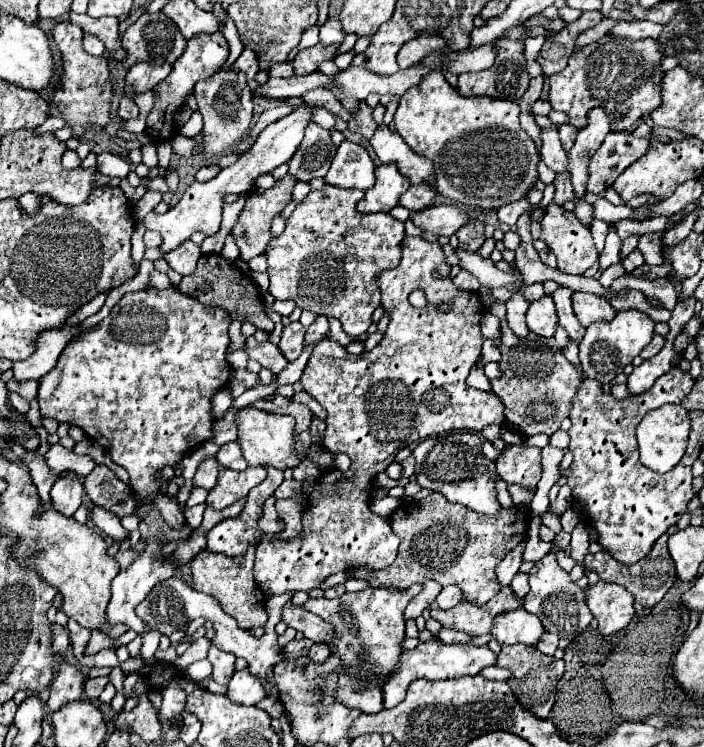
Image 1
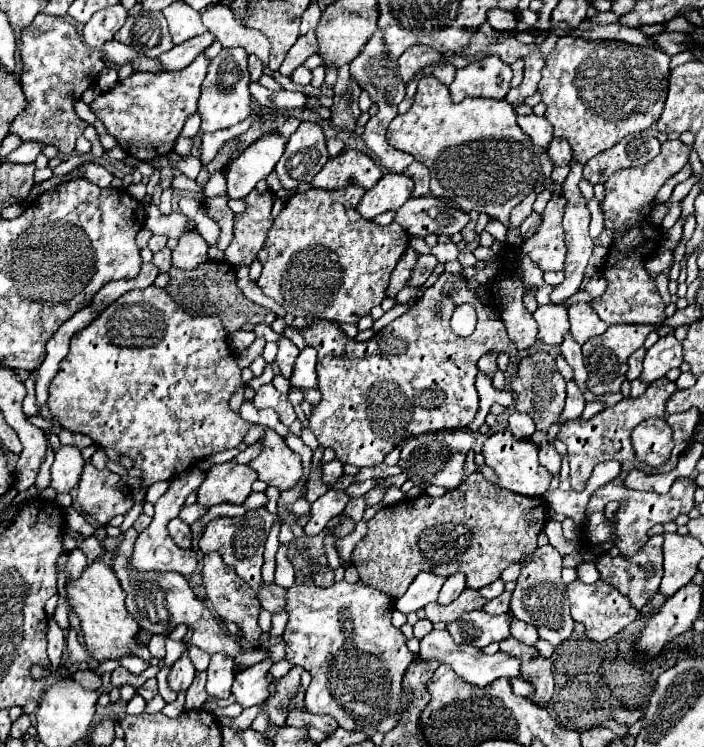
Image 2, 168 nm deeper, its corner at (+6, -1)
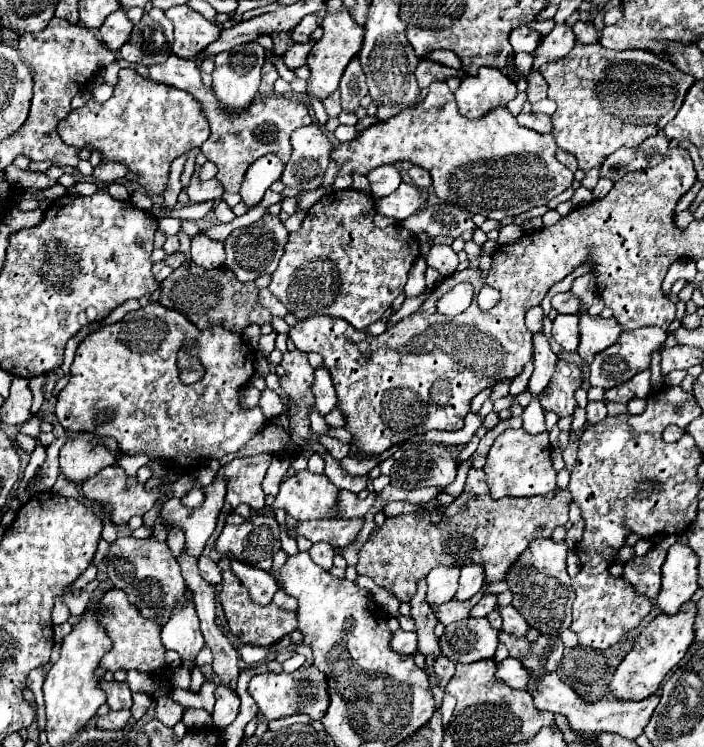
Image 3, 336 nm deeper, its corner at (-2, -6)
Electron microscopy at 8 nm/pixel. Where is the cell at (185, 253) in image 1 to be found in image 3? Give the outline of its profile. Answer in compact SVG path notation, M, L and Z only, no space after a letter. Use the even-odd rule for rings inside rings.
M197 234L191 240L191 256L193 256L193 262L203 268L217 268L225 260L223 244L213 242L203 234Z

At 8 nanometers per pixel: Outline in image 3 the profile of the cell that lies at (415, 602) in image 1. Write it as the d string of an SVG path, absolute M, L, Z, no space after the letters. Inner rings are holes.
M447 566L433 568L427 574L427 596L425 596L425 602L429 606L449 602L455 596L455 592L457 592L457 580L459 580L459 570L457 568L447 568Z

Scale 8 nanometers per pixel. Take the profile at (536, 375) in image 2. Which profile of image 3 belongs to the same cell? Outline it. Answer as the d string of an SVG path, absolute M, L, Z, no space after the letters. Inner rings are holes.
M559 360L555 366L555 372L547 384L547 388L541 394L541 406L545 412L555 412L561 416L571 416L575 402L575 390L583 382L583 372L577 364L569 364L565 360Z

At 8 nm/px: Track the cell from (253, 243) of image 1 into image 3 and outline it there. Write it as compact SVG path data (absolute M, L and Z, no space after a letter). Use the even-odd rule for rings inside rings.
M265 214L261 220L257 220L255 224L251 226L245 226L245 228L237 228L231 232L231 236L227 238L225 242L225 252L227 252L227 258L225 258L225 266L241 280L241 282L249 282L249 280L255 280L257 276L263 276L263 274L271 274L275 272L277 264L279 264L279 258L283 254L283 248L287 244L287 228L283 226L283 222L279 220L279 216L273 216L273 214Z

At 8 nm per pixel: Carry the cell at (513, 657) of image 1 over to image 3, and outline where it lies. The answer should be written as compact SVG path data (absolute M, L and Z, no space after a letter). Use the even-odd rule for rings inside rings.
M501 632L499 640L507 646L509 656L515 656L515 658L521 658L521 656L529 654L529 650L531 650L531 644L525 638L517 638L517 636L509 636L509 634Z

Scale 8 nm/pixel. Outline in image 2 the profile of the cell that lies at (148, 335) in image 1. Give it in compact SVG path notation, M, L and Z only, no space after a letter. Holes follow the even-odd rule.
M147 287L147 289L141 289L141 291L135 289L135 291L129 291L129 293L121 295L97 319L93 319L83 331L73 335L69 353L61 361L61 369L55 375L55 379L51 381L47 407L51 411L51 415L61 423L63 429L69 429L73 433L89 435L101 447L113 449L117 453L131 455L135 459L135 467L143 471L143 485L149 487L155 481L169 481L173 475L179 475L181 471L189 469L193 463L205 459L207 455L213 455L213 453L219 453L219 451L225 451L225 449L233 449L243 441L243 437L249 431L251 423L241 419L239 411L233 411L229 407L229 399L233 397L233 393L239 387L245 387L245 383L241 379L241 369L237 367L237 359L235 359L233 351L229 349L227 333L225 333L219 317L191 317L181 307L177 307L173 303L173 299L163 289Z

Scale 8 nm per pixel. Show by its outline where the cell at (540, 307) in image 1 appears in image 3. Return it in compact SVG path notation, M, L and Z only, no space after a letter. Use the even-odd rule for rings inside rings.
M557 314L553 320L553 340L567 352L575 352L579 344L579 314Z

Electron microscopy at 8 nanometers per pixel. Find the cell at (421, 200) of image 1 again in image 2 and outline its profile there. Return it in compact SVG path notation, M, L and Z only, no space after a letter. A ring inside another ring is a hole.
M413 161L407 169L405 169L405 175L409 175L415 183L415 189L413 189L413 197L423 197L429 193L429 169L417 161Z

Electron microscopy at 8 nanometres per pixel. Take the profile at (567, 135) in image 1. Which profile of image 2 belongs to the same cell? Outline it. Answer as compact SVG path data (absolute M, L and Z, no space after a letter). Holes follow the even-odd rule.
M557 137L551 141L547 153L549 153L549 157L553 159L553 163L555 163L557 167L569 165L569 163L571 163L571 157L573 157L569 143L567 143L565 139L557 139Z

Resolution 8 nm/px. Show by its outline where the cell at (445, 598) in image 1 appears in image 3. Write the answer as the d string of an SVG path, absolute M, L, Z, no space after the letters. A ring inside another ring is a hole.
M477 564L463 566L461 568L461 578L459 578L459 590L455 594L455 600L469 600L483 588L483 568Z

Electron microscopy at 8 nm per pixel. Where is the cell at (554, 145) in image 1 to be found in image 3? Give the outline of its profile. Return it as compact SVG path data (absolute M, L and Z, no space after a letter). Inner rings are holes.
M519 114L517 122L529 130L535 130L539 134L553 134L553 120L547 114Z

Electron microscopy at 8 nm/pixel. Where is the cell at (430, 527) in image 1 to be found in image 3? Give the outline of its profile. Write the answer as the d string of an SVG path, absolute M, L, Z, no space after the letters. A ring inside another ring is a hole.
M471 468L471 476L465 482L465 490L459 498L455 498L449 506L439 506L441 520L433 522L431 512L413 512L413 514L401 514L393 518L385 518L383 526L375 528L371 538L365 542L365 546L359 552L357 572L365 574L375 580L377 586L387 588L393 592L401 602L409 602L413 594L417 592L417 584L421 578L429 574L435 566L465 566L465 564L479 564L485 570L485 584L505 580L509 568L525 552L525 548L531 544L533 538L551 538L551 532L567 524L569 520L569 504L571 494L569 490L551 492L549 496L531 496L531 498L501 498L493 500L489 496L489 488L485 482L485 472Z

